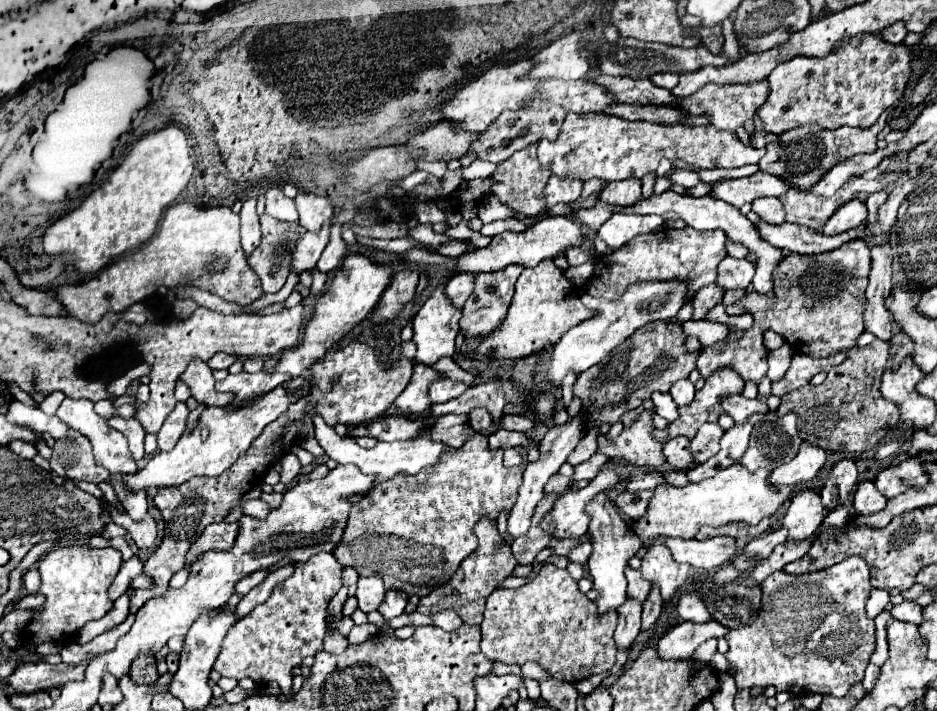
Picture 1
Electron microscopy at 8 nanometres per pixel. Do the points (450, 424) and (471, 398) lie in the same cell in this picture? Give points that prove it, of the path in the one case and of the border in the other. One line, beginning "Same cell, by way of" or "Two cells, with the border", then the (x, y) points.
Two cells, with the border (431, 419), (433, 417), (445, 416), (446, 414), (457, 414), (457, 416), (463, 415), (465, 417)

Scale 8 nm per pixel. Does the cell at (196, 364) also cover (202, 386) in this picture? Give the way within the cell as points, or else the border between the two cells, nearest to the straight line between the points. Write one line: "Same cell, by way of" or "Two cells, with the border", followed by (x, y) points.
Same cell, by way of (203, 375)

